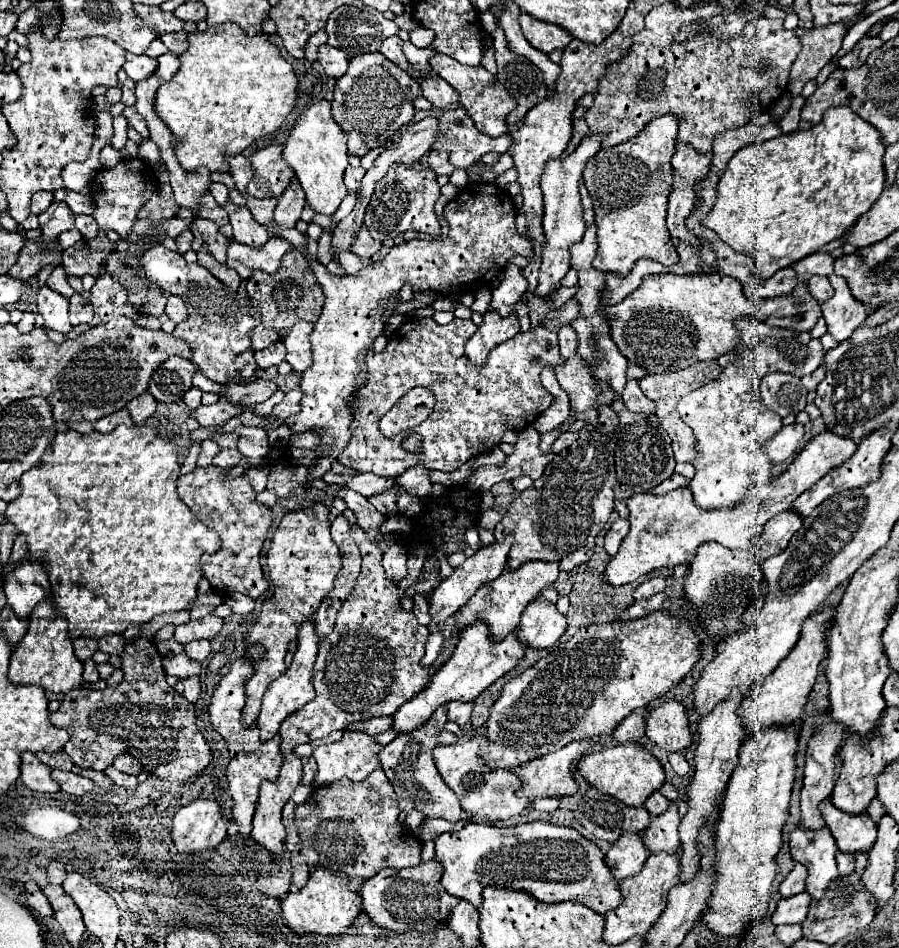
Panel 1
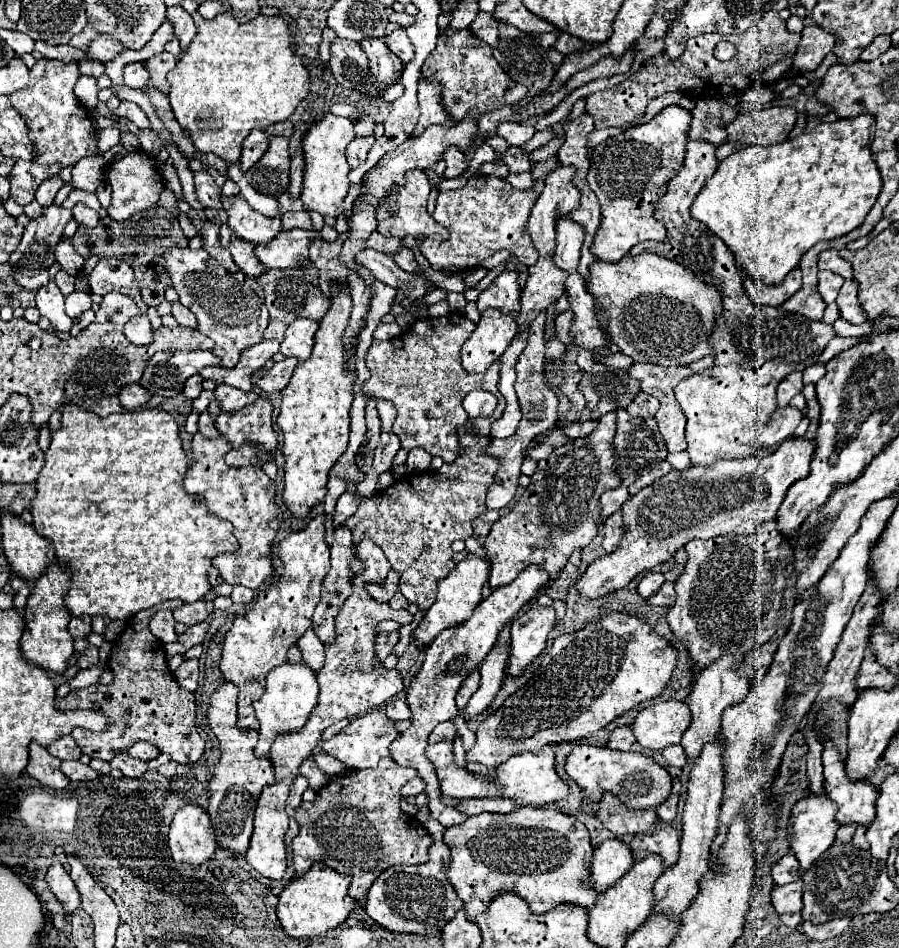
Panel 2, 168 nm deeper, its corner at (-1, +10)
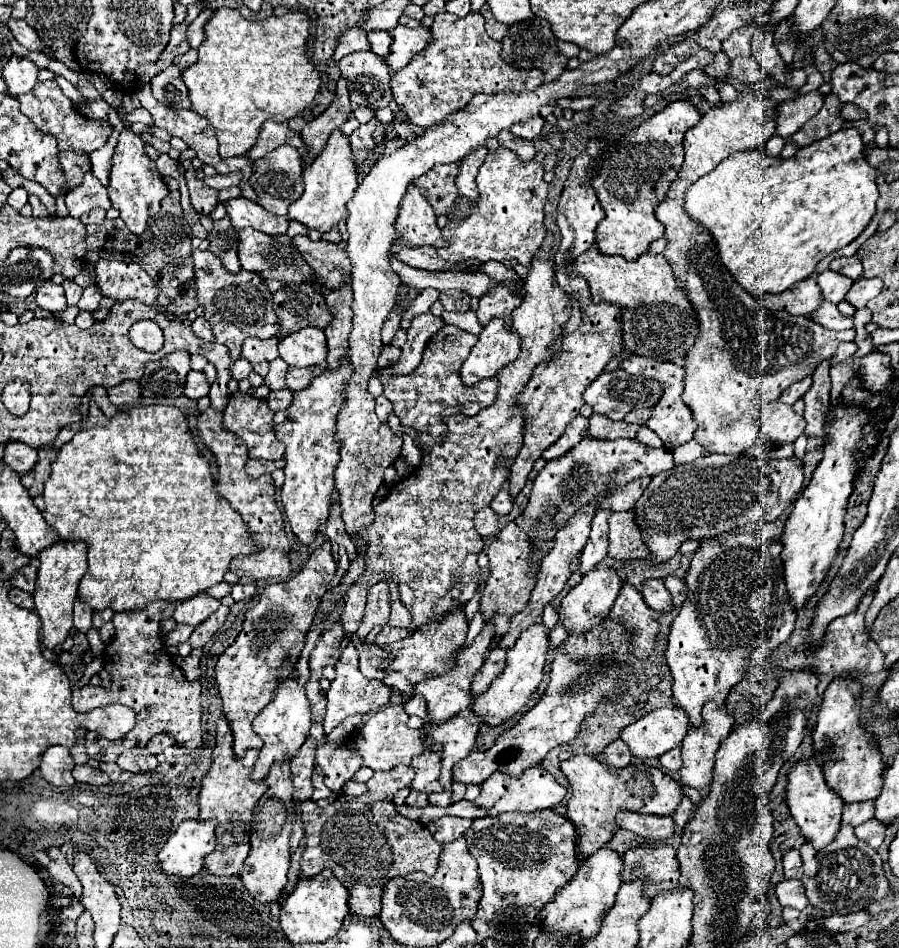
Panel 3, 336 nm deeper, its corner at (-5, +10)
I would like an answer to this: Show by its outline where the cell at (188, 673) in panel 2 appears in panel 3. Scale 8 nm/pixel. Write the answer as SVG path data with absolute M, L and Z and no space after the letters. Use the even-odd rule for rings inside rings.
M193 649L181 663L181 669L189 681L199 679L199 659L201 659L201 649Z

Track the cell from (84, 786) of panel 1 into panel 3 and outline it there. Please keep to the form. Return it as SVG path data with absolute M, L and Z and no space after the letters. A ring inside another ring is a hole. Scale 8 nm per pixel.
M77 765L77 767L73 769L73 777L75 777L77 783L81 783L81 785L91 785L91 787L99 787L99 785L109 785L109 783L111 783L111 779L109 779L103 771L93 769L93 767L89 767L89 765Z

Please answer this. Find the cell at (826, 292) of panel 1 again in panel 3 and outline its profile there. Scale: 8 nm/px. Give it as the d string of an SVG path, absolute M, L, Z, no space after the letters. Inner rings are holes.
M827 269L817 277L817 285L821 287L821 293L823 293L825 301L831 301L831 303L837 305L845 299L845 295L851 289L853 281L849 277L843 277L843 275Z

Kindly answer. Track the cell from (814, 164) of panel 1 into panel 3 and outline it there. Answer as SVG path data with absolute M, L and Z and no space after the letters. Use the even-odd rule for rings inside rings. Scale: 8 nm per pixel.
M855 127L841 129L815 145L803 147L791 159L767 157L759 149L733 153L715 171L687 189L685 211L703 225L717 243L717 253L733 279L755 299L783 293L795 283L815 275L815 267L833 251L847 247L869 225L877 211L877 171L863 157L863 141Z

